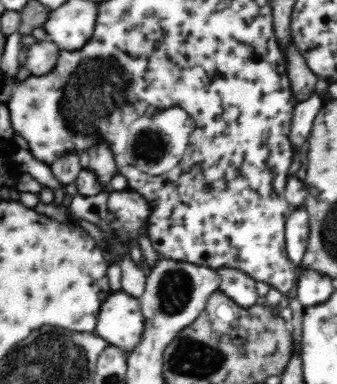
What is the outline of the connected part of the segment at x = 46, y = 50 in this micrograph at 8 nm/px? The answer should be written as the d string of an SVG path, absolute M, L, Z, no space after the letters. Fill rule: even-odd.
M50 39L38 41L23 52L22 63L34 76L50 75L56 67L60 50Z

